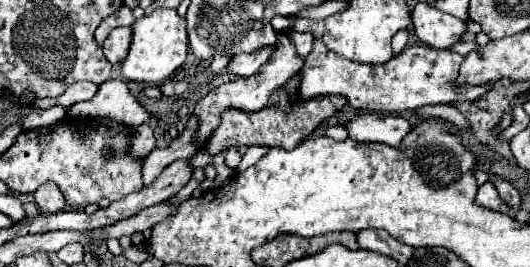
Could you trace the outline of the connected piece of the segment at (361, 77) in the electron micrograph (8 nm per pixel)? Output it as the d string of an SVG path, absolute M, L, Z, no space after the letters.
M314 41L312 53L306 57L302 69L296 73L300 77L300 87L296 97L300 101L308 101L322 95L342 95L354 109L362 111L406 111L418 109L424 105L438 105L438 103L456 103L456 101L470 101L482 97L490 85L454 85L458 77L458 67L462 63L462 55L434 49L430 45L410 45L400 55L394 55L386 63L366 65L356 63L350 59L342 59L334 51L328 51L324 43Z

